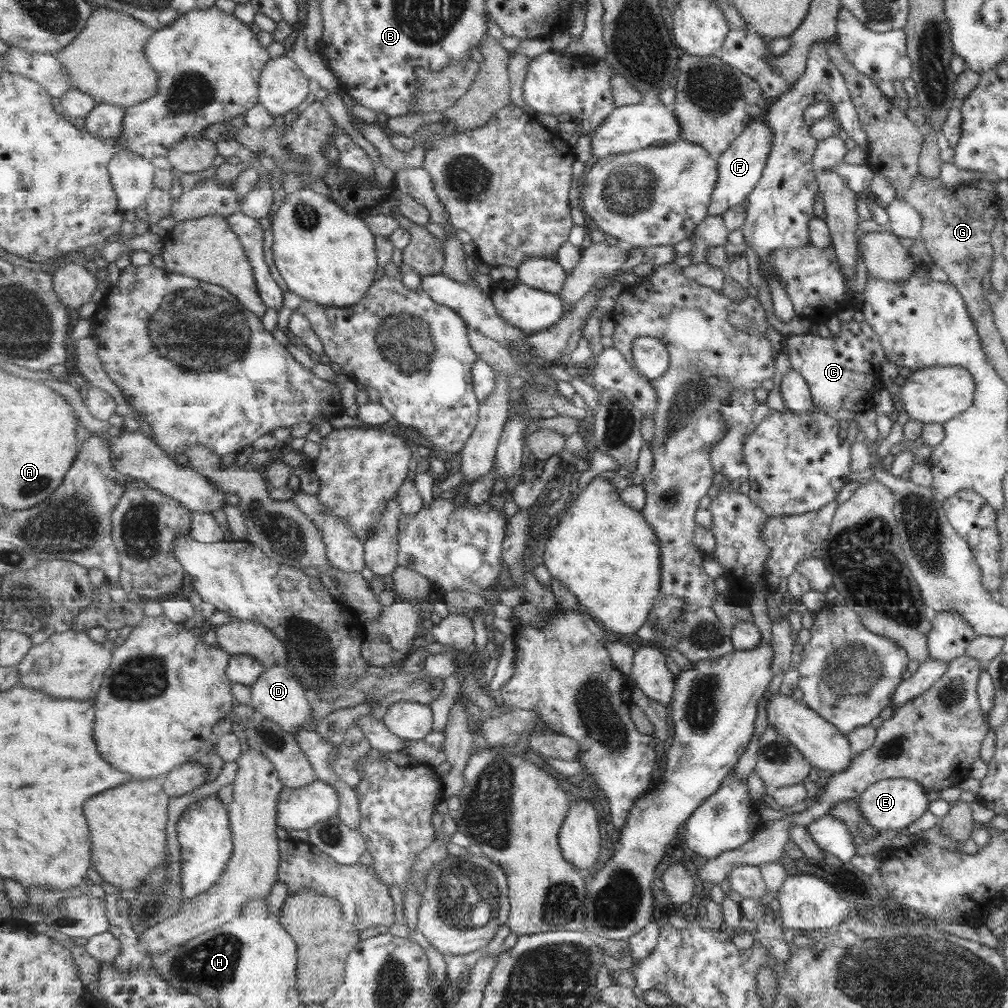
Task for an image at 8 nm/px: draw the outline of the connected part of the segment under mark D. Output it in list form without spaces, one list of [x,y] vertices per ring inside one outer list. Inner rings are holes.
[[[274,666],[274,668],[266,668],[263,675],[259,675],[259,679],[255,684],[251,685],[252,706],[254,710],[271,718],[273,722],[277,722],[286,732],[296,736],[298,730],[302,728],[314,728],[315,720],[312,719],[311,708],[307,701],[307,691],[303,684],[294,677],[290,668],[283,666]]]

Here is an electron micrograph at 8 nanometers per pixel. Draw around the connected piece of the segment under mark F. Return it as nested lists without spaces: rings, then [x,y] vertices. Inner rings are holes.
[[[750,120],[742,133],[730,143],[730,147],[717,157],[719,178],[711,197],[707,215],[715,216],[725,213],[733,205],[738,205],[754,189],[763,173],[763,166],[771,153],[773,134],[765,126],[766,120]]]

